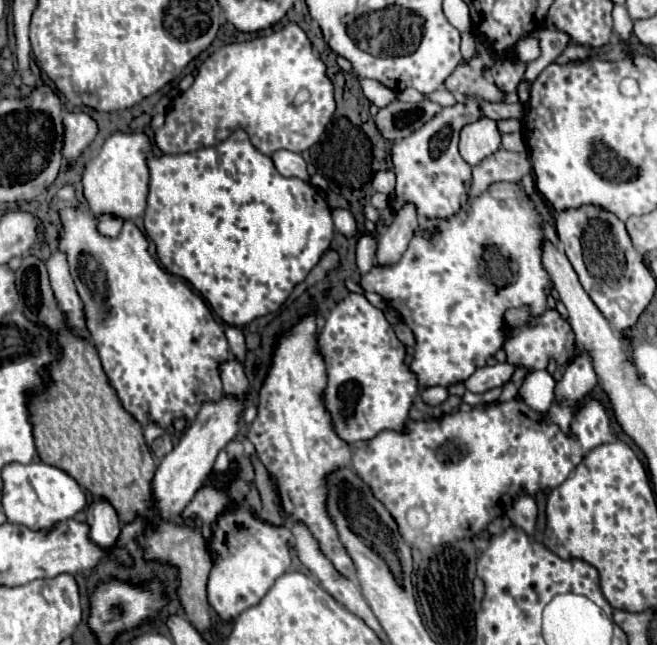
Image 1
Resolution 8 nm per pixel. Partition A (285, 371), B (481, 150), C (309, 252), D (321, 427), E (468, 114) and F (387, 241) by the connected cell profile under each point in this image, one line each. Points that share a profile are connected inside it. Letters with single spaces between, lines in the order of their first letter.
A D
B
C
E
F

